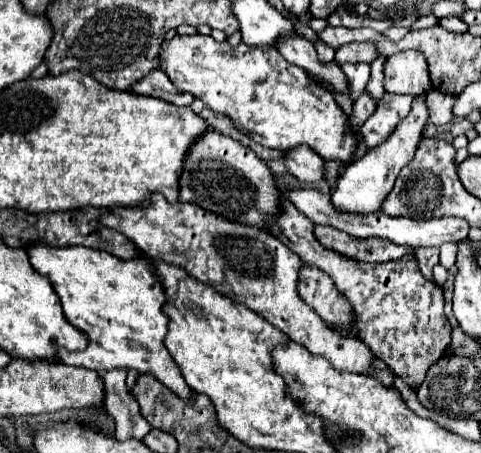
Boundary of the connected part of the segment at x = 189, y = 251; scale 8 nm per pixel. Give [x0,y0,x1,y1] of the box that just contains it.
[100,193,394,387]

